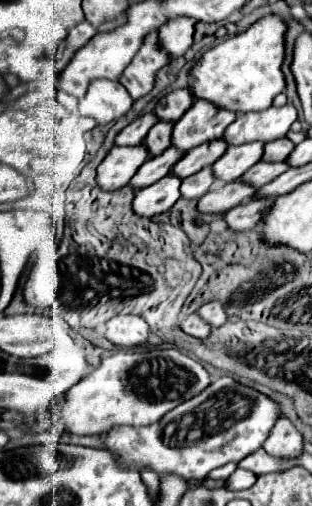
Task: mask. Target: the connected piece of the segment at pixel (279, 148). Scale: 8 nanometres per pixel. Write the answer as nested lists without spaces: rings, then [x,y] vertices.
[[[283,137],[283,139],[279,139],[279,141],[271,141],[271,143],[265,143],[265,151],[263,151],[263,161],[285,161],[287,157],[289,157],[289,153],[293,151],[293,143],[287,139],[287,137]]]

